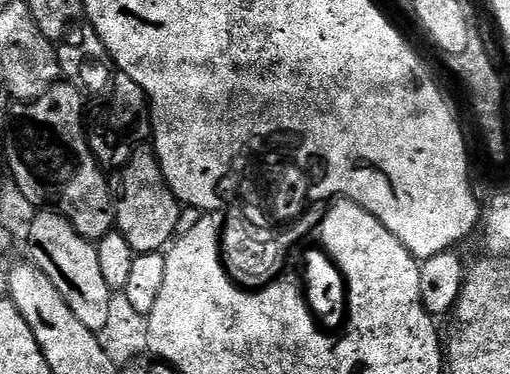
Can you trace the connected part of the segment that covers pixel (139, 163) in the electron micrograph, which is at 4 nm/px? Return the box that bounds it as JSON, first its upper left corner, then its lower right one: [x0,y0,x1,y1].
[111,144,183,255]

